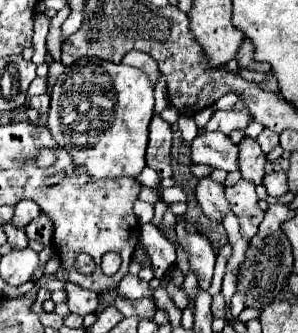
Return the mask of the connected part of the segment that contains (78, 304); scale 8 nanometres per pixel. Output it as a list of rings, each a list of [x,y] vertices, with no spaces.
[[[59,261],[59,267],[55,271],[55,277],[65,285],[65,293],[67,293],[67,305],[69,305],[69,311],[71,313],[77,313],[77,315],[87,315],[87,313],[93,313],[99,305],[99,299],[97,299],[97,293],[89,291],[89,289],[83,289],[79,287],[77,283],[69,281],[67,277],[67,269],[63,267],[63,263]]]

